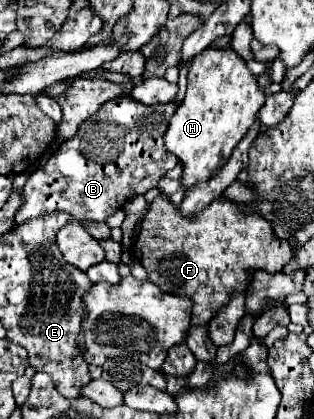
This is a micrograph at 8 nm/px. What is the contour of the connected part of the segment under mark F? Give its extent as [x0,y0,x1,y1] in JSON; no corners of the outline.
[133,194,293,324]

